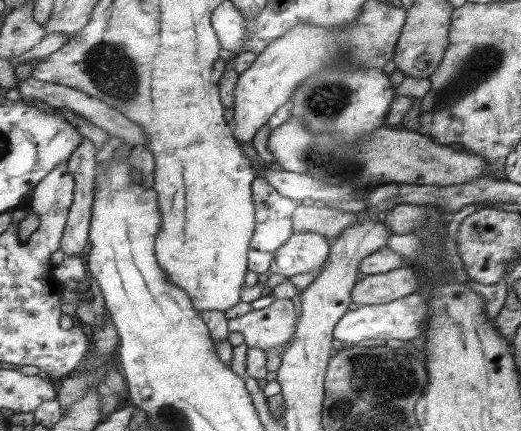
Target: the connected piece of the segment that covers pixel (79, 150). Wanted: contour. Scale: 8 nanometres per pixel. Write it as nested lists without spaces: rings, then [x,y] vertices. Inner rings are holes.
[[[83,137],[79,146],[75,149],[73,154],[69,157],[69,166],[71,174],[74,174],[75,188],[74,188],[74,205],[70,208],[70,216],[66,224],[66,232],[62,238],[62,252],[65,255],[75,255],[80,257],[79,254],[87,248],[87,242],[90,242],[90,224],[93,212],[94,203],[94,190],[97,180],[97,162],[96,154],[98,148],[96,142],[89,137]]]

